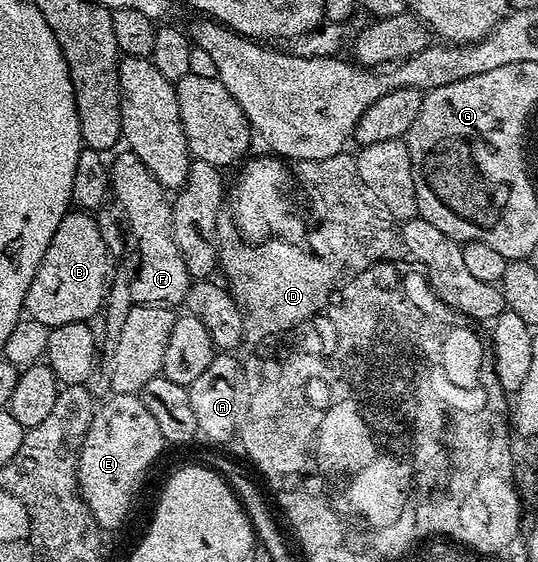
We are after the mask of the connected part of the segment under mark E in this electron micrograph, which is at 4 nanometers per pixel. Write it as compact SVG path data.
M118 392L109 397L105 404L103 401L97 407L84 439L78 445L80 456L75 457L76 477L80 480L80 497L86 502L90 514L96 519L101 530L123 526L124 519L136 500L136 491L139 490L144 475L151 470L152 463L163 454L164 448L166 449L162 430L158 430L158 421L154 419L154 414L150 414L150 410L146 410L139 395Z

